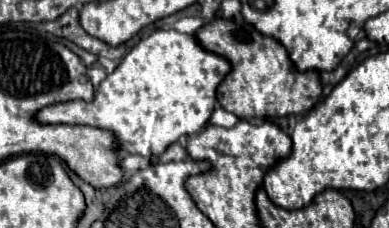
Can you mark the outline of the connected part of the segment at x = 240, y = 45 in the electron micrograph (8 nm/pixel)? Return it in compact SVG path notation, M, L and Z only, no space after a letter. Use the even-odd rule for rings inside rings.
M214 18L196 30L196 40L208 52L226 58L232 66L217 89L218 102L224 110L238 118L278 118L304 114L322 100L322 84L318 72L298 72L284 46L270 36L260 34L248 22L236 22L230 18Z

